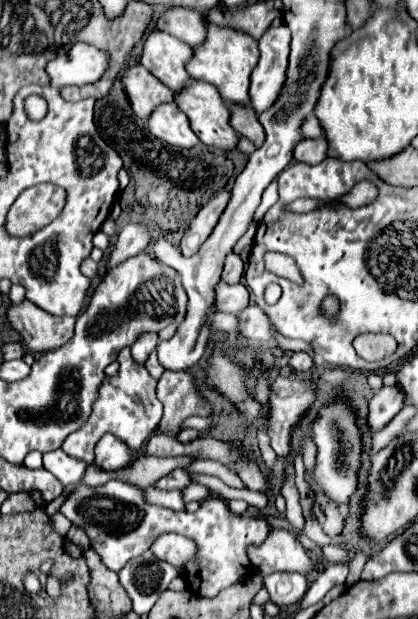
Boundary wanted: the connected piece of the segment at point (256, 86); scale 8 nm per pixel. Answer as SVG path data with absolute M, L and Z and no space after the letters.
M270 26L260 38L260 62L252 72L250 106L256 114L266 112L280 96L286 84L290 54L290 30L286 26Z

